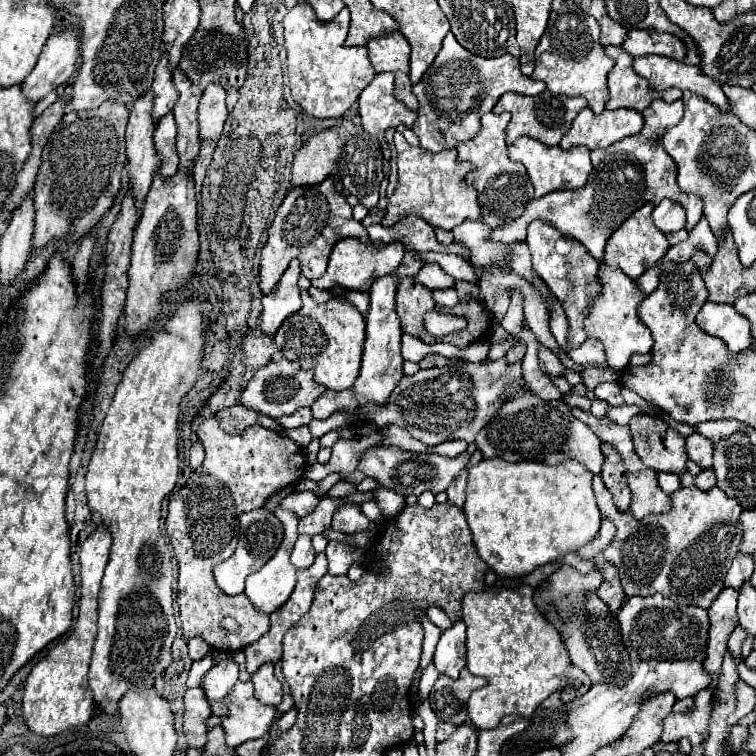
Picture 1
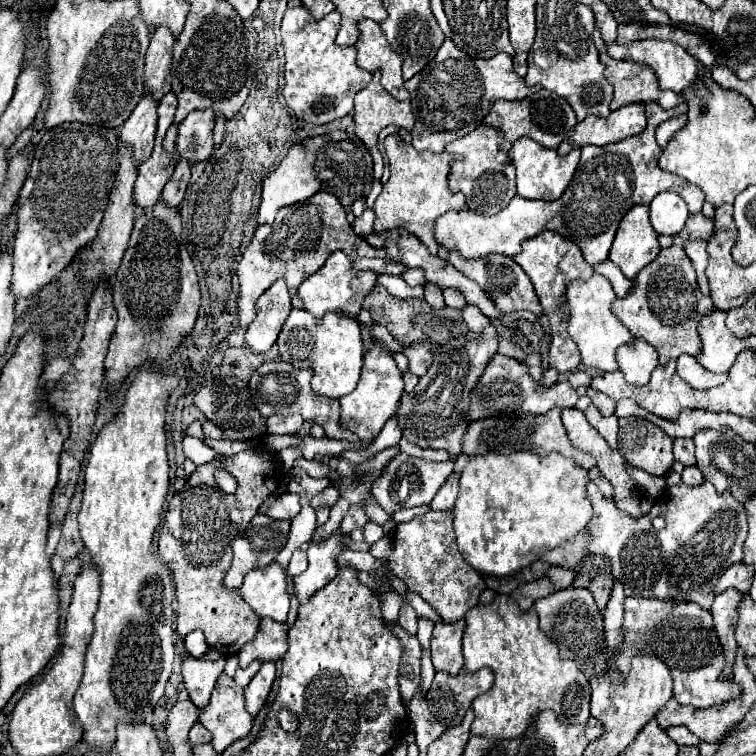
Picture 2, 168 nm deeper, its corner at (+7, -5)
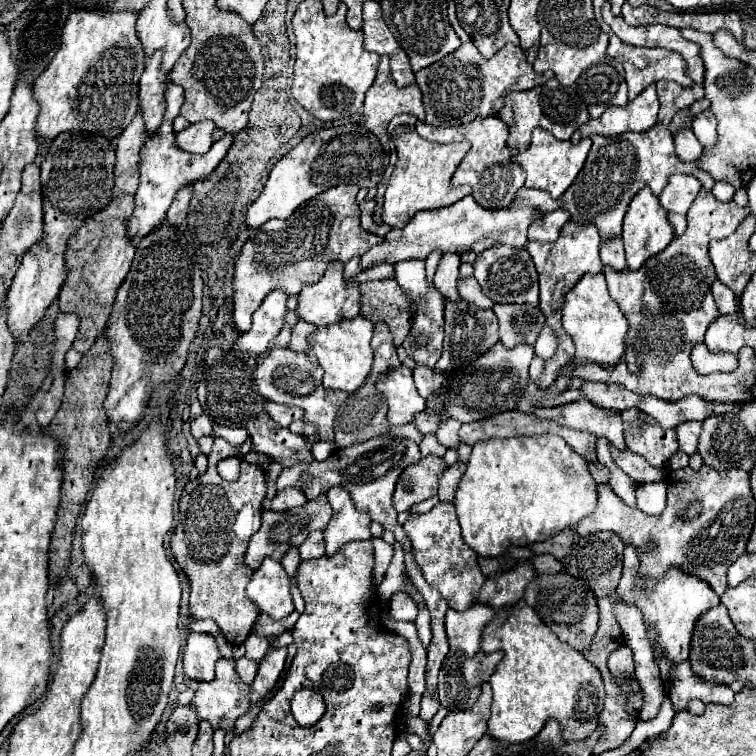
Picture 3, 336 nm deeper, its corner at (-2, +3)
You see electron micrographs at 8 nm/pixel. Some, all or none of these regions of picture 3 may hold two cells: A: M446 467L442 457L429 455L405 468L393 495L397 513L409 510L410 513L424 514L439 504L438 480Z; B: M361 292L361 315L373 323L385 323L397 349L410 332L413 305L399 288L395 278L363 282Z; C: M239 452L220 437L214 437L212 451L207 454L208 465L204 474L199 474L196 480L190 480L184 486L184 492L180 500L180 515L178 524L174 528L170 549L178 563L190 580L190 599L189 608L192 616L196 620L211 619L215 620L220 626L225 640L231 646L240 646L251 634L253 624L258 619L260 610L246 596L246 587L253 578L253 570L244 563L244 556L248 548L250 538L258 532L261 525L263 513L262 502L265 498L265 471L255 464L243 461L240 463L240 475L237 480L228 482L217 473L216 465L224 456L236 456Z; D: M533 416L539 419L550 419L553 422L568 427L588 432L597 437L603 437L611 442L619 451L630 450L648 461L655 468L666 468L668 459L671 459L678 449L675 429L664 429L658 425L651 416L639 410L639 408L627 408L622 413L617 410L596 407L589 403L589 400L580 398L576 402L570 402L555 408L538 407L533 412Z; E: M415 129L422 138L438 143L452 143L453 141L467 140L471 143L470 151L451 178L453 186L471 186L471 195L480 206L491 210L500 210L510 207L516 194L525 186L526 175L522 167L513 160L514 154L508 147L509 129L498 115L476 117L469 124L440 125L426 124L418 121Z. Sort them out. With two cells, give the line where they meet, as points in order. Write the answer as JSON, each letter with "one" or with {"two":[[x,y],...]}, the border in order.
{"A":{"two":[[436,496],[418,501],[410,510]]},"B":"one","C":"one","D":{"two":[[620,412],[622,434],[627,448]]},"E":"one"}

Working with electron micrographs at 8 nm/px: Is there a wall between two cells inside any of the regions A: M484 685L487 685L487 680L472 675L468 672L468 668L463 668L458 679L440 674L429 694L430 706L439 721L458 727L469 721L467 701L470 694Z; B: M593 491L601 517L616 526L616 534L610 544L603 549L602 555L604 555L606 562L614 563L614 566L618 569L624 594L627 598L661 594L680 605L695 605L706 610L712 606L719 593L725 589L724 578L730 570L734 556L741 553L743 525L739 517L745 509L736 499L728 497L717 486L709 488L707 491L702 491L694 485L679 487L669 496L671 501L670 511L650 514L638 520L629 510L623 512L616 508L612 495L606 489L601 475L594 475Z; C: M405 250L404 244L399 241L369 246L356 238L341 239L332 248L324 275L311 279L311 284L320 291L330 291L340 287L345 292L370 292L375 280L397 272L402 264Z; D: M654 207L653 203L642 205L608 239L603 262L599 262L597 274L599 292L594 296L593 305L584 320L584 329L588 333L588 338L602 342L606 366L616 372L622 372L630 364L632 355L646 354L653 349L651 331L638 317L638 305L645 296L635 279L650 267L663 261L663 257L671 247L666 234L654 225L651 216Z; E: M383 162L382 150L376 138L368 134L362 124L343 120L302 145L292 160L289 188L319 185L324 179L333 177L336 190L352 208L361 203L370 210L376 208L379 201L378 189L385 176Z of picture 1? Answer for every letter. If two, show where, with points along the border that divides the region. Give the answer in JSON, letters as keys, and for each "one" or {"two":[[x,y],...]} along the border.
{"A":"one","B":"one","C":"one","D":{"two":[[603,262],[616,267],[634,280]]},"E":"one"}

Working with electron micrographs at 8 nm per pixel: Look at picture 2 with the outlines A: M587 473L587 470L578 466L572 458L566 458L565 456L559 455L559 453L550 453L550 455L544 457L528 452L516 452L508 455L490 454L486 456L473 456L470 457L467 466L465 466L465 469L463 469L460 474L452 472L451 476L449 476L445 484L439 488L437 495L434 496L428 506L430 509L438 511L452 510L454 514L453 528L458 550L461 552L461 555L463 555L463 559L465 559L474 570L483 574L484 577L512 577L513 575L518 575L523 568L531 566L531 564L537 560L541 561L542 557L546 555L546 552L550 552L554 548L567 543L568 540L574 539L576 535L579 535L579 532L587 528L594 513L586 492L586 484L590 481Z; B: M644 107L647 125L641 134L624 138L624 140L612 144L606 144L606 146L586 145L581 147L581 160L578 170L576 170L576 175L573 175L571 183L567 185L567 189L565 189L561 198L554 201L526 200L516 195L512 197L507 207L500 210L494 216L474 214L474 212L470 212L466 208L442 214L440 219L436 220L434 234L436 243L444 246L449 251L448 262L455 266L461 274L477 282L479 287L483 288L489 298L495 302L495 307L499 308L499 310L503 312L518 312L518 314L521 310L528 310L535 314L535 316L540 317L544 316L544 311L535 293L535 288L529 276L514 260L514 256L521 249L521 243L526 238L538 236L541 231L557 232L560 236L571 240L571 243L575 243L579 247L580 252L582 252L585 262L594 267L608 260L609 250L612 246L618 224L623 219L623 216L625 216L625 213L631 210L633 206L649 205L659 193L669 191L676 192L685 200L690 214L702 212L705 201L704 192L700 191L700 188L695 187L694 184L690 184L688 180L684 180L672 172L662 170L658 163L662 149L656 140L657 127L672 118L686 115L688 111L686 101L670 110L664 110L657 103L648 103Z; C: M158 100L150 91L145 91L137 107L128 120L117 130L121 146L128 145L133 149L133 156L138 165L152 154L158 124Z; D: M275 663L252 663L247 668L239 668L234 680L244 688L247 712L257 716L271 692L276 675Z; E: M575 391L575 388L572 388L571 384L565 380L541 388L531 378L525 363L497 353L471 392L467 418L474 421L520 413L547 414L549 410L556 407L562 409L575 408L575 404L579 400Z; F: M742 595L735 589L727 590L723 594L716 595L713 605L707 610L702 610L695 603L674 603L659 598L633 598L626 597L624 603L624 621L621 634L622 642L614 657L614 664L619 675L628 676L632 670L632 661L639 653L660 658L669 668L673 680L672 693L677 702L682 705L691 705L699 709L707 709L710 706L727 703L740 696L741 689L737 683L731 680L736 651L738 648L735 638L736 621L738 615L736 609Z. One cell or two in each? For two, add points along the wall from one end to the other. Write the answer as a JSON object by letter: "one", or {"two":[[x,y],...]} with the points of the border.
{"A":{"two":[[460,474],[458,494],[452,509]]},"B":{"two":[[448,249],[454,248],[467,258],[492,252],[503,253],[513,257]]},"C":"one","D":{"two":[[261,663],[259,669],[244,689]]},"E":"one","F":{"two":[[709,611],[723,653],[724,664],[719,677],[722,680],[730,680]]}}

